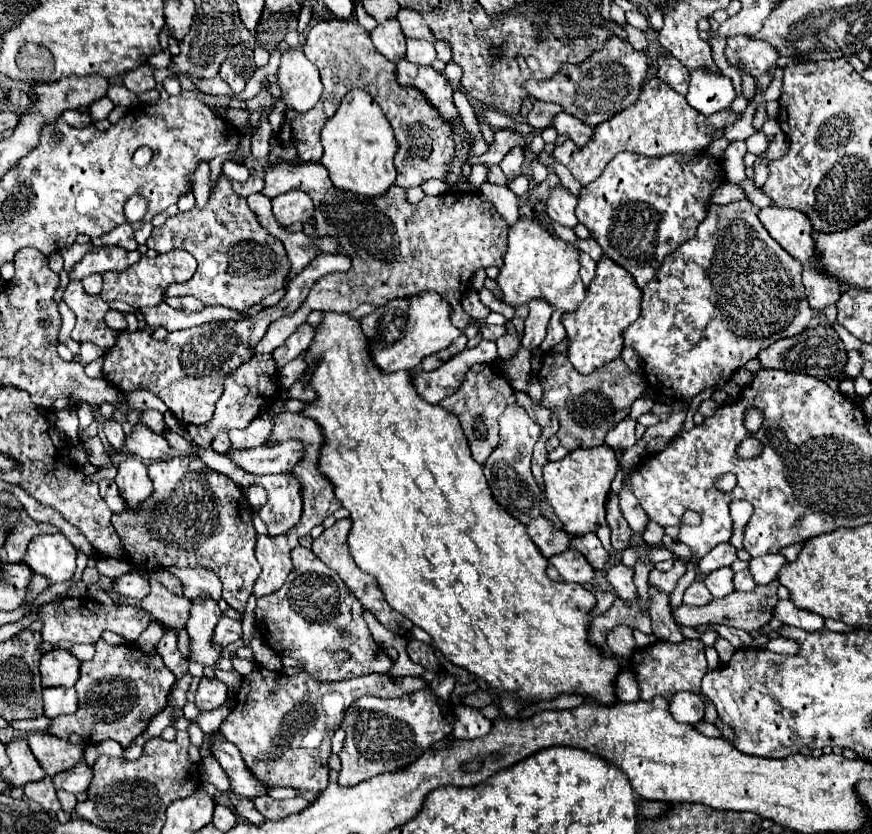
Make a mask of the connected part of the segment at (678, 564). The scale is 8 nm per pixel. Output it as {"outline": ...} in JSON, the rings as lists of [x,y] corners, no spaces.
{"outline":[[[675,558],[675,564],[673,564],[673,568],[669,572],[659,572],[659,570],[653,568],[649,572],[649,582],[653,586],[657,586],[659,590],[663,590],[663,592],[671,592],[675,588],[677,580],[683,576],[685,568],[687,568],[687,562],[681,560],[681,558]]]}

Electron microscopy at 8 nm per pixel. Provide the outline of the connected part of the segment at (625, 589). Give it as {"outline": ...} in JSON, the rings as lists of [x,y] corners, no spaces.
{"outline":[[[621,562],[615,564],[615,566],[611,566],[607,570],[605,578],[613,586],[613,590],[617,592],[619,598],[633,600],[633,596],[637,596],[637,590],[635,590],[635,584],[633,584],[633,570],[625,568]]]}

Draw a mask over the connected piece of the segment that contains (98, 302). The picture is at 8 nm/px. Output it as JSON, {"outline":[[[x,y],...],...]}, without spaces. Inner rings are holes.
{"outline":[[[69,282],[63,292],[63,302],[73,310],[77,322],[71,332],[71,338],[77,342],[93,342],[103,350],[109,350],[117,344],[117,330],[111,330],[105,324],[105,314],[109,306],[99,296],[85,296],[81,282]]]}

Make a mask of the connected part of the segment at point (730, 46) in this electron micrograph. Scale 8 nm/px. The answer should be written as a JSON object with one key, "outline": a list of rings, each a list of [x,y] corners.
{"outline":[[[749,36],[729,38],[725,54],[727,54],[727,60],[735,68],[741,66],[753,78],[759,78],[761,74],[765,74],[769,70],[769,66],[773,66],[779,58],[779,52],[771,44],[767,44],[763,40],[749,38]]]}

